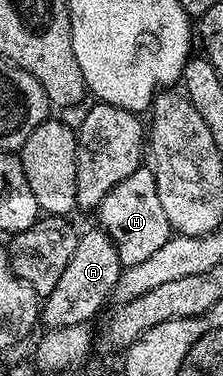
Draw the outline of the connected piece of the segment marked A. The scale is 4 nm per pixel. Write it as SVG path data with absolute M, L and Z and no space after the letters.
M93 229L79 237L76 252L72 252L72 260L68 260L68 268L64 268L64 276L60 276L56 288L52 288L52 292L45 295L41 303L40 322L47 331L66 329L72 325L87 325L89 318L96 317L98 309L106 301L111 301L124 267L105 230Z

